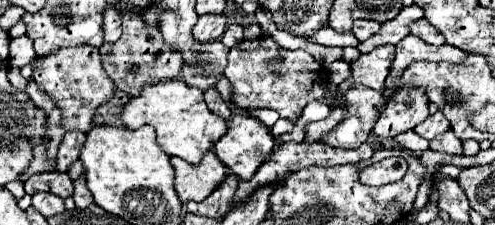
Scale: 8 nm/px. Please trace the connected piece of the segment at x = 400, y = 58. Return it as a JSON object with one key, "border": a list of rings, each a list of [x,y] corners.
{"border":[[[407,35],[403,41],[397,43],[397,55],[391,65],[391,73],[387,75],[385,87],[383,87],[383,101],[389,101],[389,95],[397,89],[397,81],[401,73],[413,63],[413,61],[451,61],[451,63],[461,63],[467,57],[465,51],[451,47],[451,45],[429,45],[423,39],[417,39],[413,35]]]}

